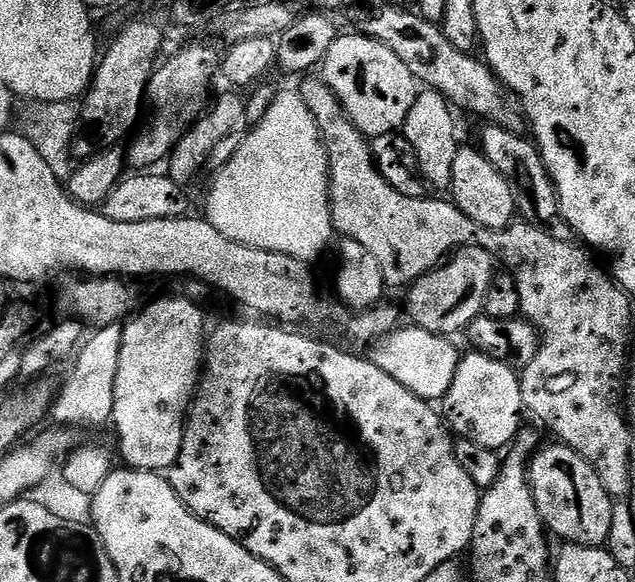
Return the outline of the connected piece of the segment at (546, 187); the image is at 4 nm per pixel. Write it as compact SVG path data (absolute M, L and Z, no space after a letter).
M486 124L483 127L480 143L482 155L492 164L492 168L496 168L496 172L500 172L500 176L504 176L504 180L508 180L512 188L515 211L529 225L538 226L544 232L556 236L556 240L574 242L576 235L558 210L558 193L537 145L529 137L526 139L513 134L515 132L513 129L493 124Z

